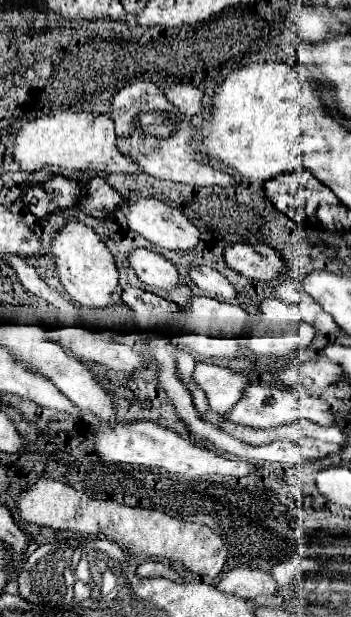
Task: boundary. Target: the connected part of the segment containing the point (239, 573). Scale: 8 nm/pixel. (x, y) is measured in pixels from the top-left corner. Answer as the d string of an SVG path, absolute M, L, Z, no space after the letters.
M232 568L222 574L216 588L226 594L254 600L262 594L276 594L276 582L268 572L252 568Z

